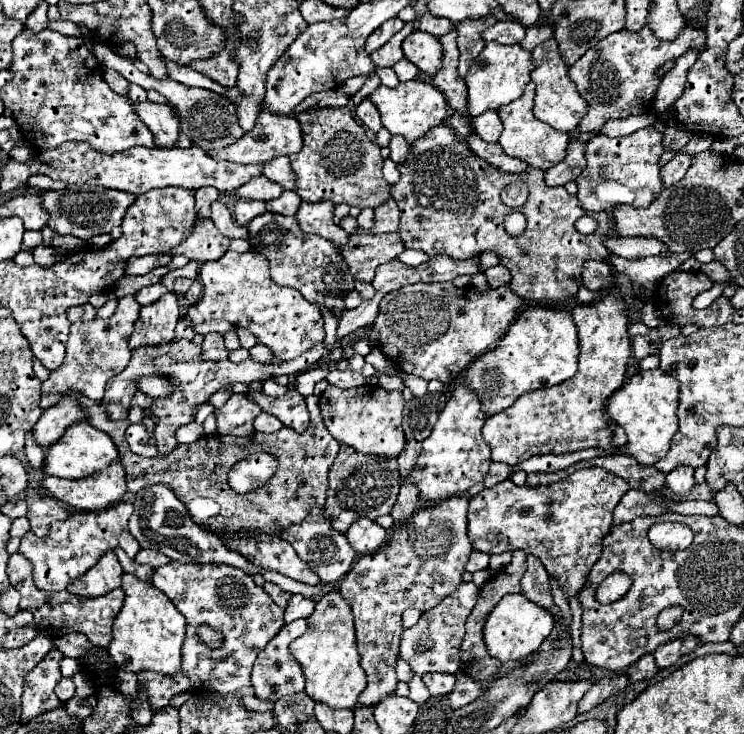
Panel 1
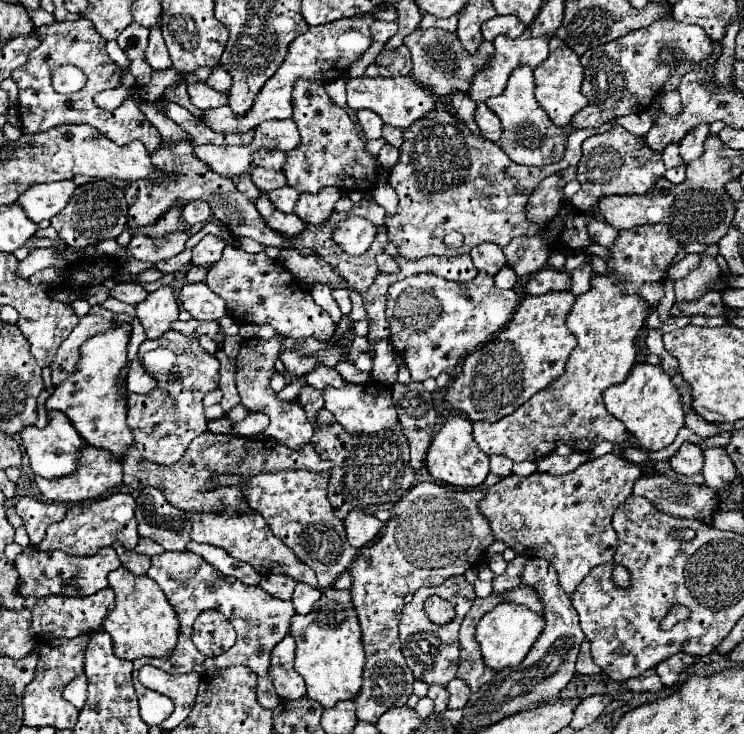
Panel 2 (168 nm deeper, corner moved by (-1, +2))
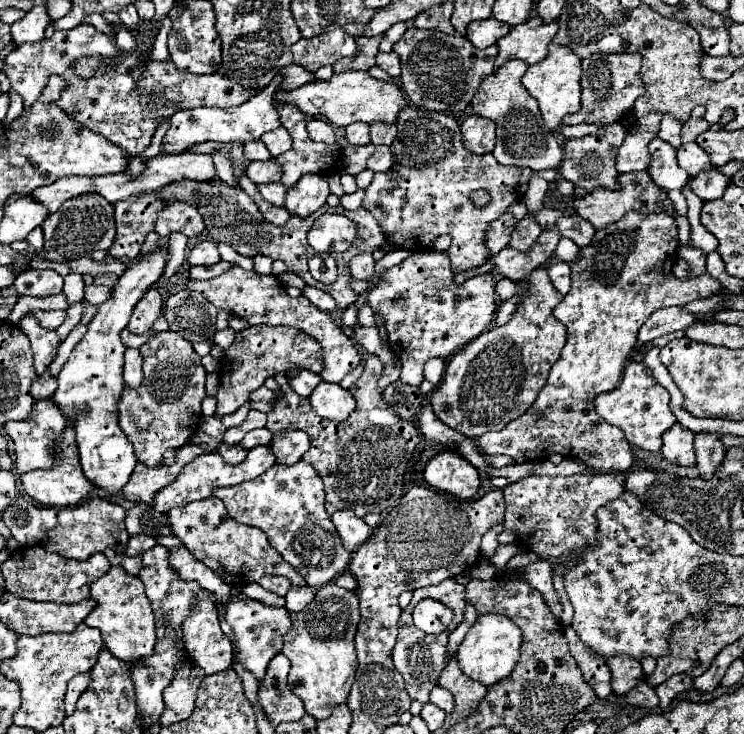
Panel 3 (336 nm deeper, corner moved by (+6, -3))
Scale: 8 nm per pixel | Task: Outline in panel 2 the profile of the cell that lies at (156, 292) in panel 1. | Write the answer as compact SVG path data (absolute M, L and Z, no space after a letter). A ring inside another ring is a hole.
M118 283L118 285L114 285L108 291L108 295L118 299L118 301L122 301L122 303L138 305L138 303L142 303L146 299L148 293L140 285L136 285L136 283Z

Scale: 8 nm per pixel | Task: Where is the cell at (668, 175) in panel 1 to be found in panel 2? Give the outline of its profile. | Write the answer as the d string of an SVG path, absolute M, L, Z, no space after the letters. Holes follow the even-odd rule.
M698 125L690 129L690 133L680 141L680 155L684 163L690 163L702 155L702 145L704 145L704 139L708 137L708 129L710 129L708 125Z

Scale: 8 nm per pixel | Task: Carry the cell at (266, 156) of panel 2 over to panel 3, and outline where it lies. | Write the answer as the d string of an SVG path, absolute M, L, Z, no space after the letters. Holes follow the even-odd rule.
M257 140L257 142L245 144L245 158L251 160L251 162L255 162L255 160L267 162L271 158L271 154L269 154L269 150L265 150L265 144L261 140Z

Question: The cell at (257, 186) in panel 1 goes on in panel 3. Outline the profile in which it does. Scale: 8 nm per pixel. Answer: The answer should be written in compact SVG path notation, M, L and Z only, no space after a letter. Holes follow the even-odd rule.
M269 160L269 162L251 162L247 166L245 174L257 186L259 184L269 184L269 182L279 182L279 178L281 178L281 166L277 166L277 162L273 162L273 160Z

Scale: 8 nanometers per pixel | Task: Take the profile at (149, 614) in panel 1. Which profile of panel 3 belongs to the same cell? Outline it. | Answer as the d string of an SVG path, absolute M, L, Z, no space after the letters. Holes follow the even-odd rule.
M115 566L91 584L91 598L97 602L97 606L85 618L85 624L101 630L101 638L115 658L123 662L135 662L139 658L155 654L157 638L153 610L145 594L145 588L141 586L141 580L137 576L125 574L125 570Z

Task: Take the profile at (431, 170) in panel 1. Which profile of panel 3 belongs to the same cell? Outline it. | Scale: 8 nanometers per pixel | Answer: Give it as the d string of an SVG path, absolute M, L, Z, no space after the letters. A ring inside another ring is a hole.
M407 106L401 110L397 116L397 138L391 144L391 154L393 154L393 166L385 172L377 172L373 182L365 188L367 196L363 200L363 206L377 218L377 224L381 226L385 240L389 246L399 248L399 250L409 250L409 252L427 252L433 248L435 240L441 234L449 234L451 246L447 250L451 266L455 272L461 272L465 268L475 268L481 266L489 260L489 248L485 242L485 234L491 226L493 220L501 218L515 202L517 198L521 200L529 188L529 180L533 176L541 176L547 182L555 182L559 176L559 170L545 170L540 174L535 174L533 170L521 170L517 166L501 166L493 154L471 154L465 150L461 142L461 130L459 124L453 116L445 116L441 112L429 112L421 110L417 106ZM475 190L485 190L491 200L485 206L475 206L471 200L471 194Z

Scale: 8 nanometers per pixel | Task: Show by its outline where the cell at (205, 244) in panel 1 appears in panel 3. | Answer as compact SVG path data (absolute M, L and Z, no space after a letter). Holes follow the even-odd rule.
M197 242L189 252L189 266L213 266L221 260L215 242Z

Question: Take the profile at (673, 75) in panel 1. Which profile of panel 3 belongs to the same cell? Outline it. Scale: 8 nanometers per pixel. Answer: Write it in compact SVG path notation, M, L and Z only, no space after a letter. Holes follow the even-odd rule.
M663 114L663 120L661 120L661 130L659 130L659 138L663 138L665 142L669 142L671 146L679 148L681 146L681 122L673 116L673 114Z

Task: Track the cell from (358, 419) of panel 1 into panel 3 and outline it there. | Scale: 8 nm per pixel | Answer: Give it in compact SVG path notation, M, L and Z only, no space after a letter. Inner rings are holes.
M321 382L309 396L309 402L319 416L335 422L343 422L355 412L353 394L349 394L349 390L341 388L339 384Z

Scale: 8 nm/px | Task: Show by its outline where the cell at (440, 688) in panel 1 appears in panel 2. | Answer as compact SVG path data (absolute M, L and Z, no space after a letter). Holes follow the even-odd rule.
M432 685L430 691L428 691L428 697L434 701L434 711L436 713L444 713L448 709L448 691L446 691L446 687Z

